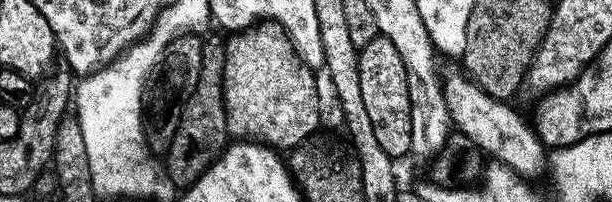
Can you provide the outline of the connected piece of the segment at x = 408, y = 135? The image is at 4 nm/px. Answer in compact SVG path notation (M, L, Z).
M384 36L372 39L372 43L368 43L368 47L361 49L358 54L358 74L364 108L368 110L368 119L380 147L384 147L384 151L388 151L388 155L395 159L407 156L412 143L412 115L408 99L408 79L404 71L404 59L400 59L400 51L396 51L396 47L392 47L392 43Z

